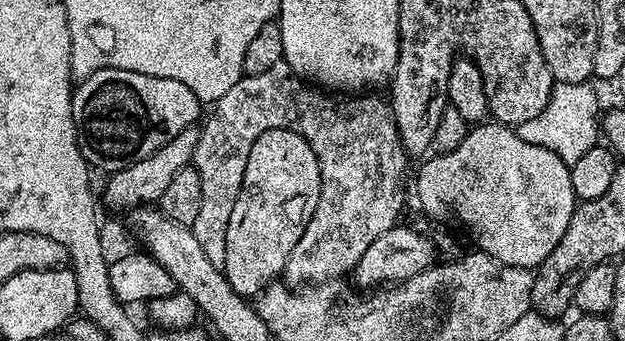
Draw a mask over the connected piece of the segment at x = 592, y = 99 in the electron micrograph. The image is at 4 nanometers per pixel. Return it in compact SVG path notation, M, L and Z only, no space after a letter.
M589 82L579 84L554 83L547 108L534 120L527 120L515 129L521 140L538 144L555 152L565 163L572 165L593 146L598 145L600 133L601 107L596 90Z

